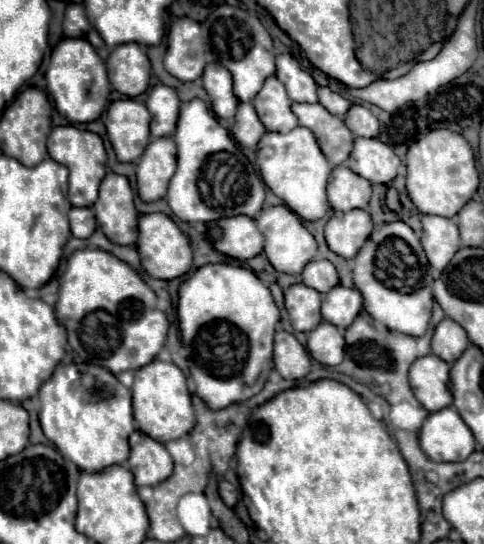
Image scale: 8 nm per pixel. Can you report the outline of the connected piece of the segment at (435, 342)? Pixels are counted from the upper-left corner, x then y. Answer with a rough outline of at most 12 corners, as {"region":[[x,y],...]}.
{"region":[[442,319],[432,335],[432,353],[454,363],[468,347],[466,331]]}

